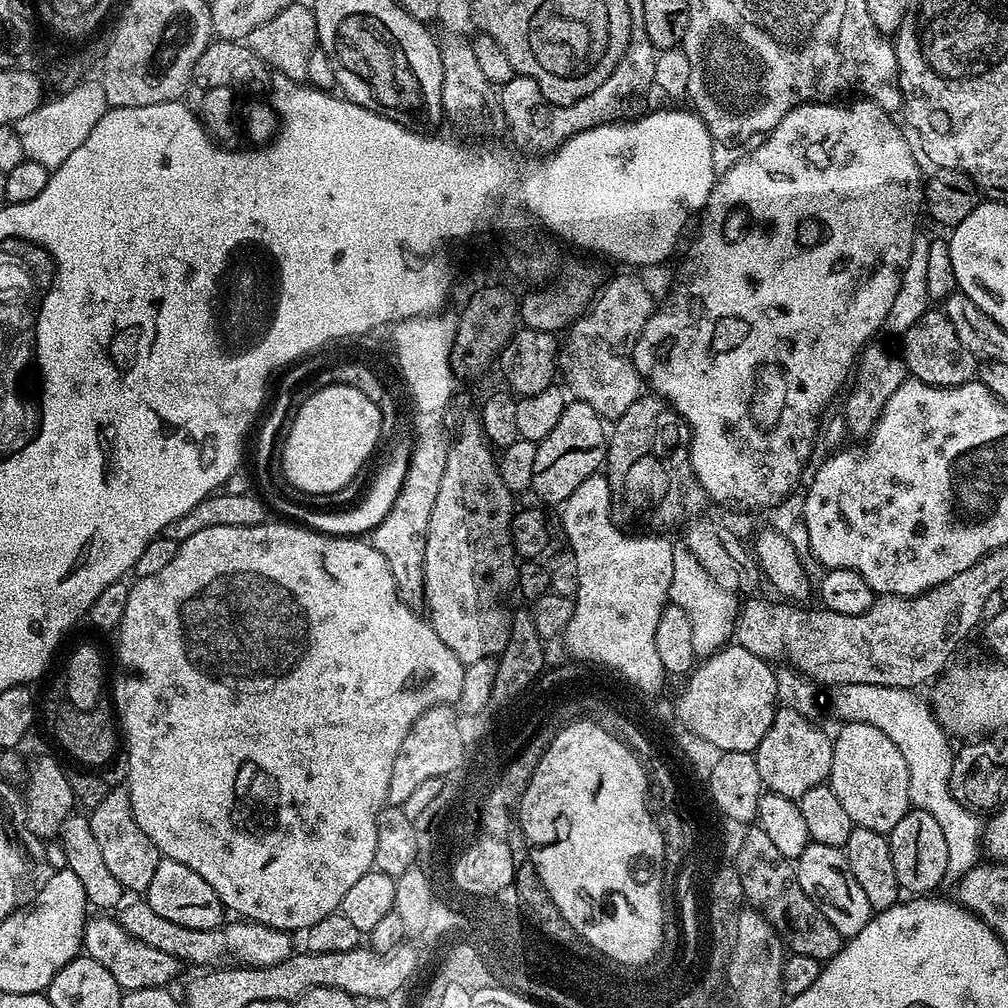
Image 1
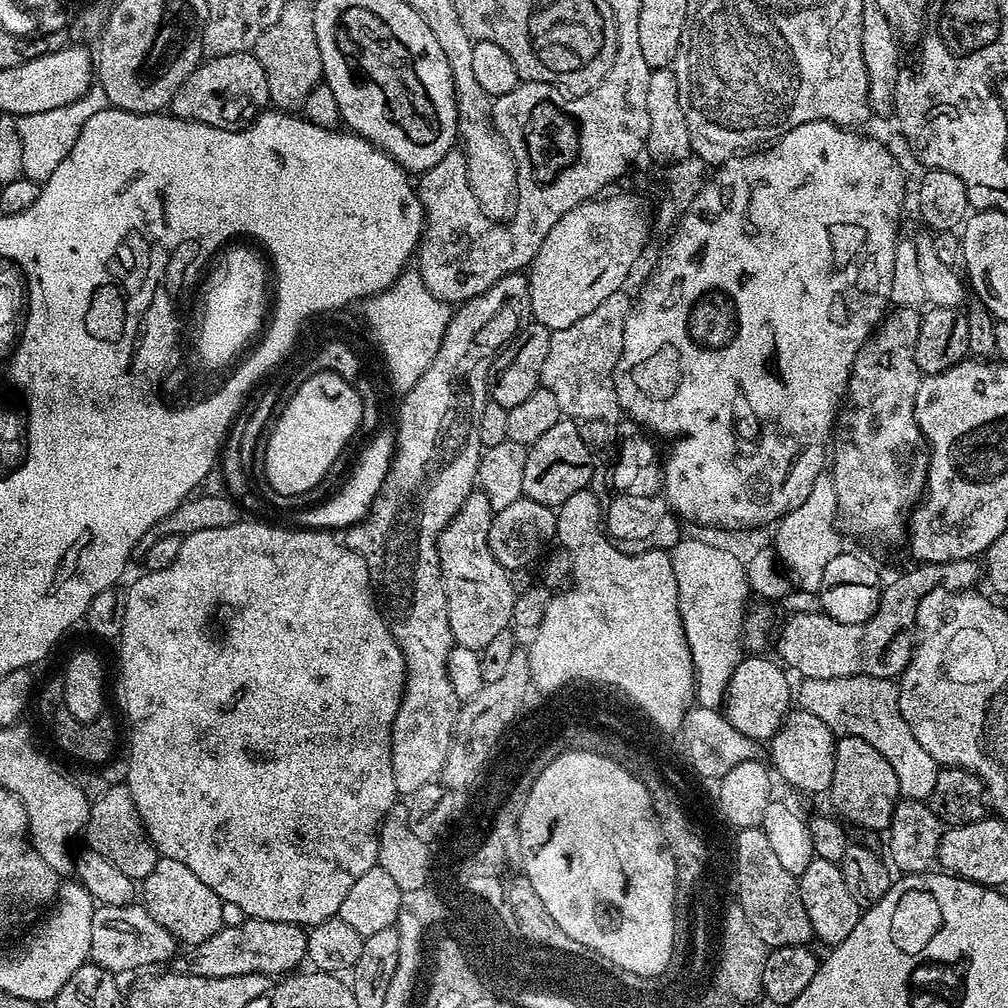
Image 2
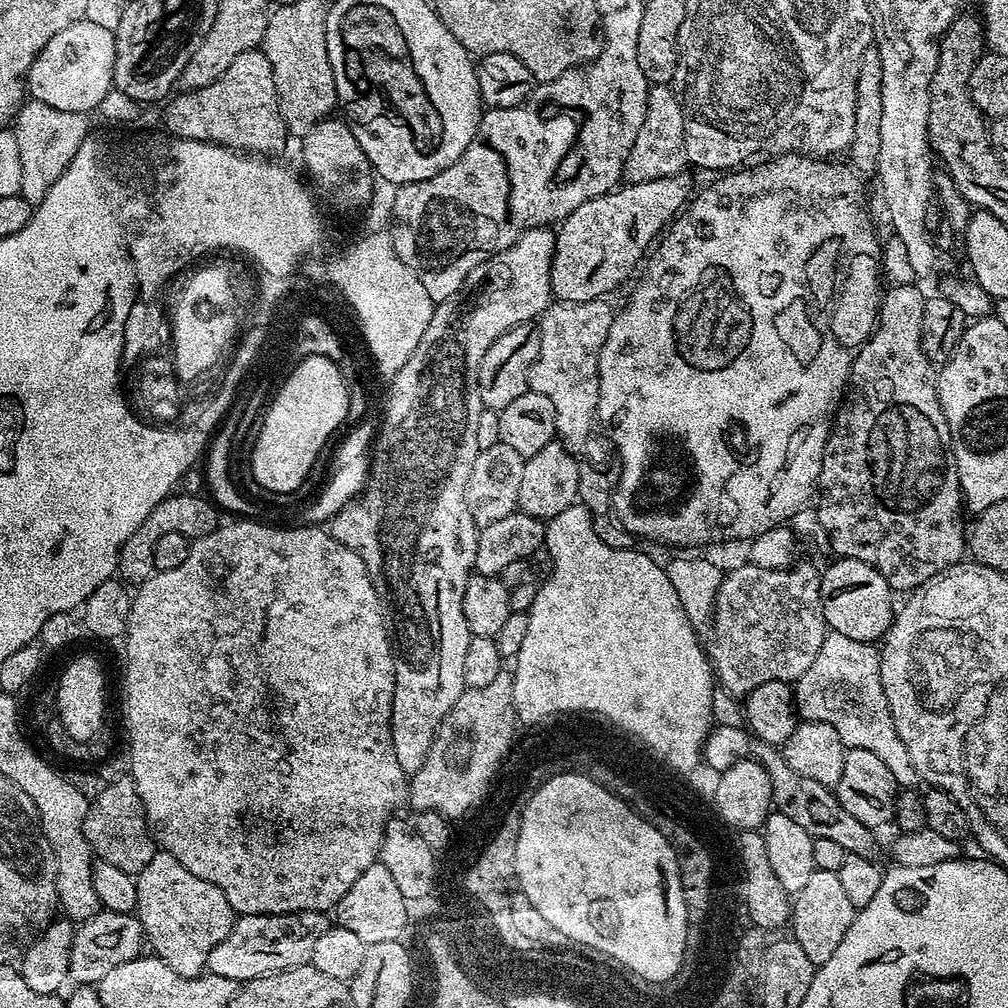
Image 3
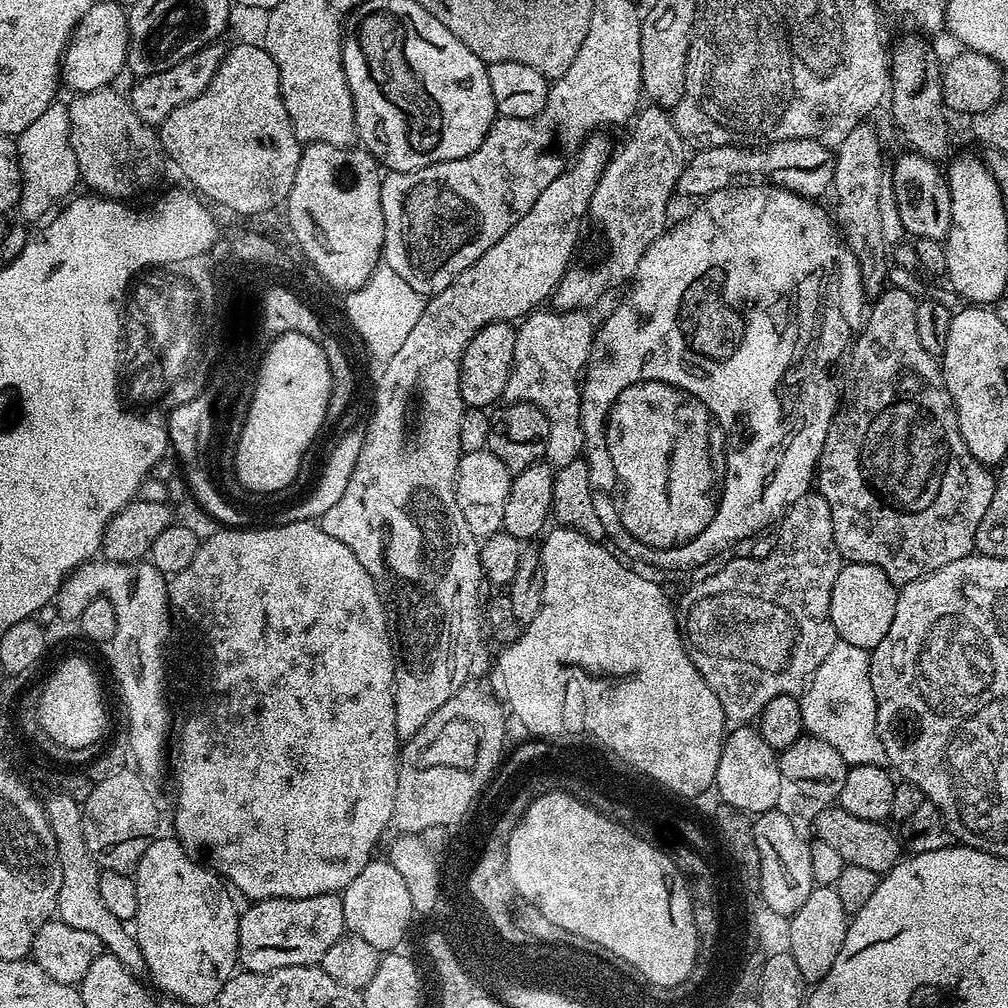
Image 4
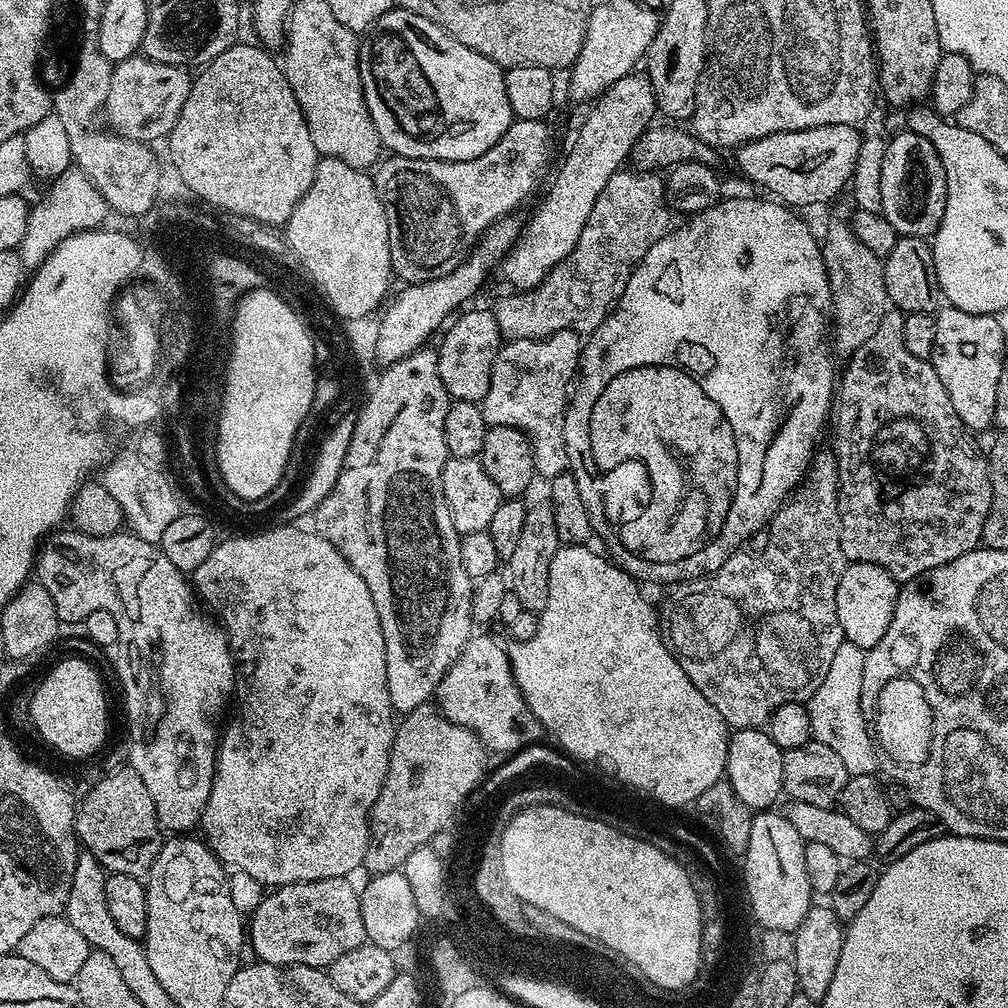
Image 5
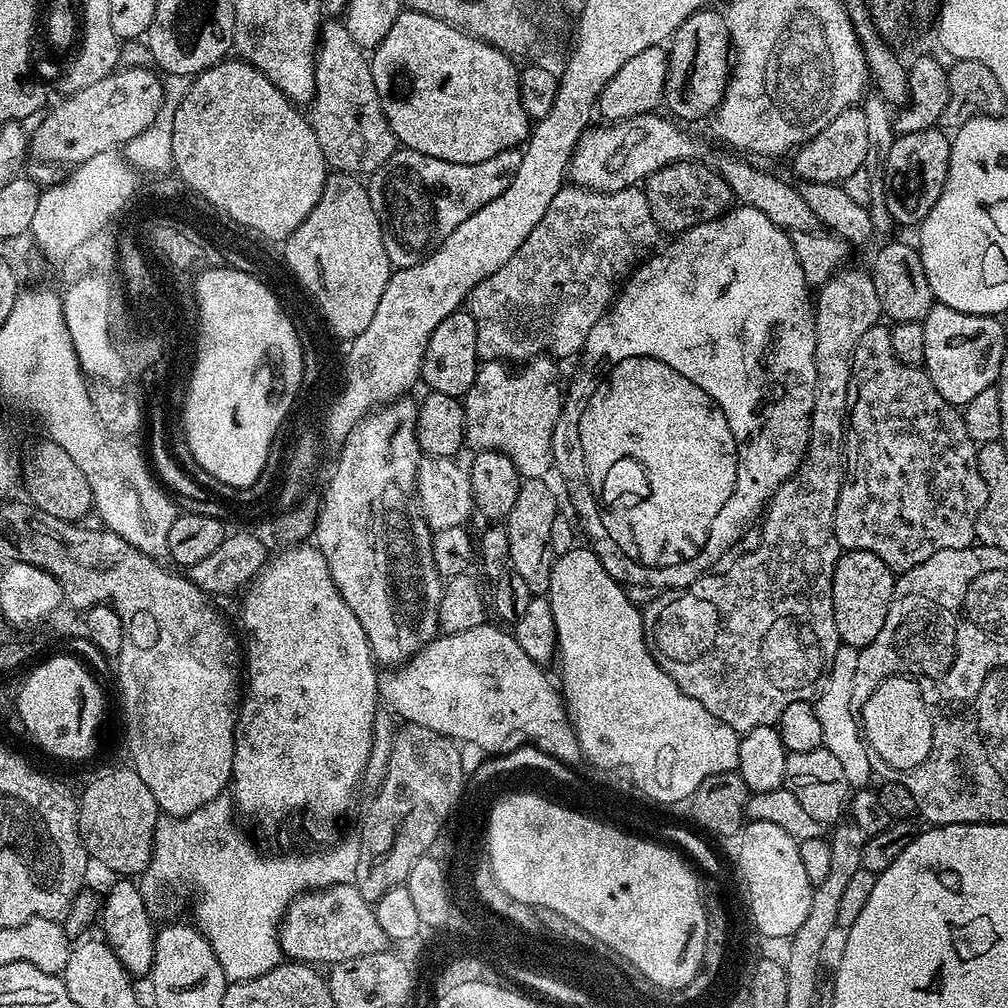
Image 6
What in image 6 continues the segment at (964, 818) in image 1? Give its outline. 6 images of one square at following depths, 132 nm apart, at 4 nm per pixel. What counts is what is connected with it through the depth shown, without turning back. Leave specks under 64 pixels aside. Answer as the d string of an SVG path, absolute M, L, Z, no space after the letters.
M841 644L834 654L826 673L826 679L814 701L818 722L822 725L822 738L826 750L842 762L842 770L846 774L849 789L864 790L869 787L872 780L872 760L862 729L858 723L857 713L854 711L852 695L854 694L854 674L858 671L858 658L860 649Z

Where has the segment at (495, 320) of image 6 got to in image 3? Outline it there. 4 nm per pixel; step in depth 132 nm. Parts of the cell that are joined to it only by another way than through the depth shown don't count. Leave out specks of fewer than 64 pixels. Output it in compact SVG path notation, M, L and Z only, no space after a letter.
M653 84L648 89L646 118L642 118L642 130L634 141L634 150L626 158L623 179L629 184L650 182L654 178L666 178L670 174L685 171L688 164L686 142L684 141L684 115L682 100L675 87L666 84Z

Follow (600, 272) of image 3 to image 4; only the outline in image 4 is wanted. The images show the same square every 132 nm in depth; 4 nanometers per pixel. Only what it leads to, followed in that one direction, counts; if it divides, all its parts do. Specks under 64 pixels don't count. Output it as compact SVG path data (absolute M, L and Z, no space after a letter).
M779 140L763 146L727 144L717 148L700 148L687 157L682 174L676 183L676 192L684 196L703 198L733 183L732 176L763 178L777 188L789 188L800 196L820 198L832 187L836 157L827 143L819 140Z

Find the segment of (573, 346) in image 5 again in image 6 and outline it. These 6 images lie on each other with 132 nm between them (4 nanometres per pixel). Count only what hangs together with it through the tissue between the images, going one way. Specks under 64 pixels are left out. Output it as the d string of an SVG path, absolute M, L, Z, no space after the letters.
M537 358L511 372L507 363L498 360L481 363L473 384L462 396L464 444L476 452L506 454L521 477L547 477L554 464L552 435L562 420L562 388L556 385L556 364L552 358Z

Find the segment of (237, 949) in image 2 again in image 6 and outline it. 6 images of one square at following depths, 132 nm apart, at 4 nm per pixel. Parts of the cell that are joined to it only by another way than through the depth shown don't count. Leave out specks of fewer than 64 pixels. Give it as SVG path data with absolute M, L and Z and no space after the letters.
M351 883L329 884L323 890L309 890L293 898L284 912L278 929L280 937L280 951L289 961L303 962L321 966L331 966L338 962L346 962L346 958L358 958L362 954L387 952L390 948L390 939L386 930L378 926L378 918L373 905L367 900L357 897L355 887Z

